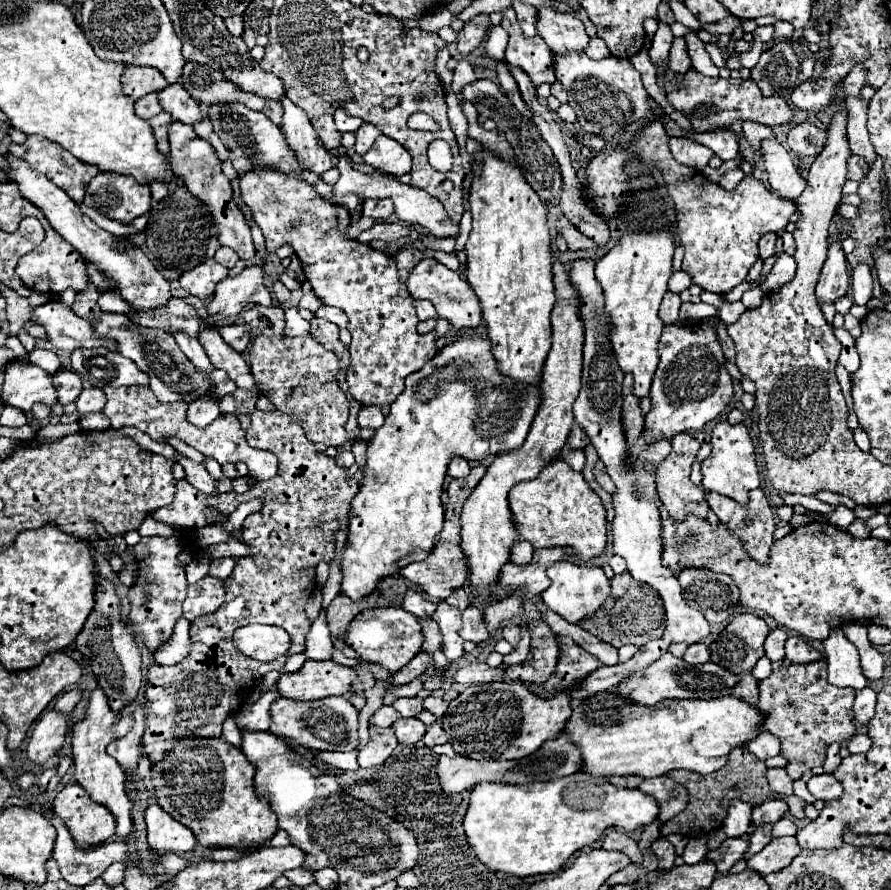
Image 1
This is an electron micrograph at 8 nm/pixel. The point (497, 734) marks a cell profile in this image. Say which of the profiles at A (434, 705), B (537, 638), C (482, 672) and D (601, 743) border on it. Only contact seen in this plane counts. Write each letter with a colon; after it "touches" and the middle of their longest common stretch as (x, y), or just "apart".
A: touches (446, 711)
B: touches (522, 682)
C: touches (478, 683)
D: touches (567, 720)

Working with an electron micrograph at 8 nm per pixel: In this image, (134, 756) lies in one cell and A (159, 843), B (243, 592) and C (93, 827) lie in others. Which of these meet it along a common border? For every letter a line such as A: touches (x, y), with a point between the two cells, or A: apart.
A: apart
B: touches (142, 734)
C: apart

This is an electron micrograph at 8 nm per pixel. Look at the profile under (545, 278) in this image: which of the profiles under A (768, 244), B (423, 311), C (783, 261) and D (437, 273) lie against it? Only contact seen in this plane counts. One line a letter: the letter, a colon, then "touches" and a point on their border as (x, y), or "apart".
A: apart
B: apart
C: apart
D: touches (476, 297)

